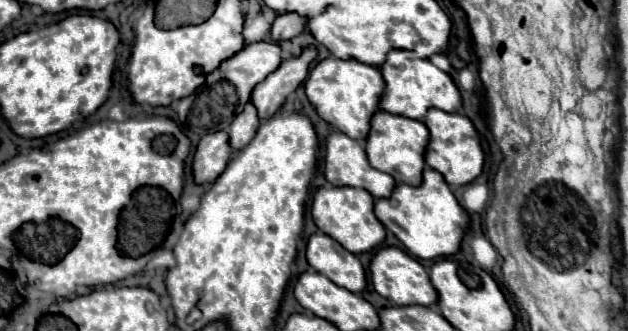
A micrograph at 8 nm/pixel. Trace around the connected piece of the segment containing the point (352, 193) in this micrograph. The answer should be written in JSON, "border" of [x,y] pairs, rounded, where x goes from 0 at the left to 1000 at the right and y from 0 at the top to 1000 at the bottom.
{"border":[[[511,562],[502,580],[495,647],[508,695],[533,719],[540,737],[546,737],[546,749],[553,749],[562,767],[588,761],[613,725],[613,689],[610,677],[604,677],[604,665],[594,647],[594,592],[578,568],[562,568],[562,562],[518,568]]]}

